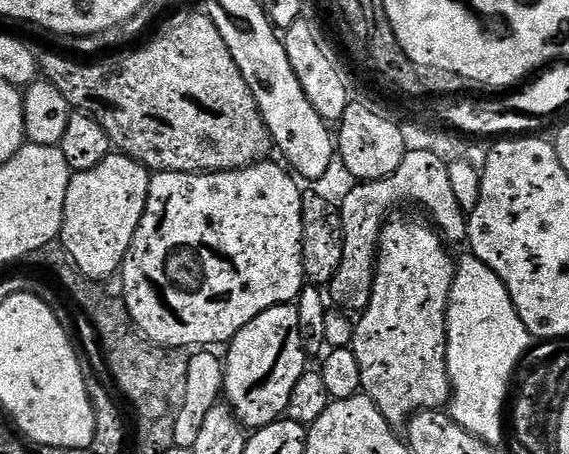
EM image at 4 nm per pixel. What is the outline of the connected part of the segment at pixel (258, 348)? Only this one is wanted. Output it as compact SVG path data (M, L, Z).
M277 304L264 310L264 314L252 318L248 326L234 335L226 350L226 373L222 383L224 400L243 428L257 430L283 419L288 398L292 398L292 389L308 371L297 307L294 304Z

